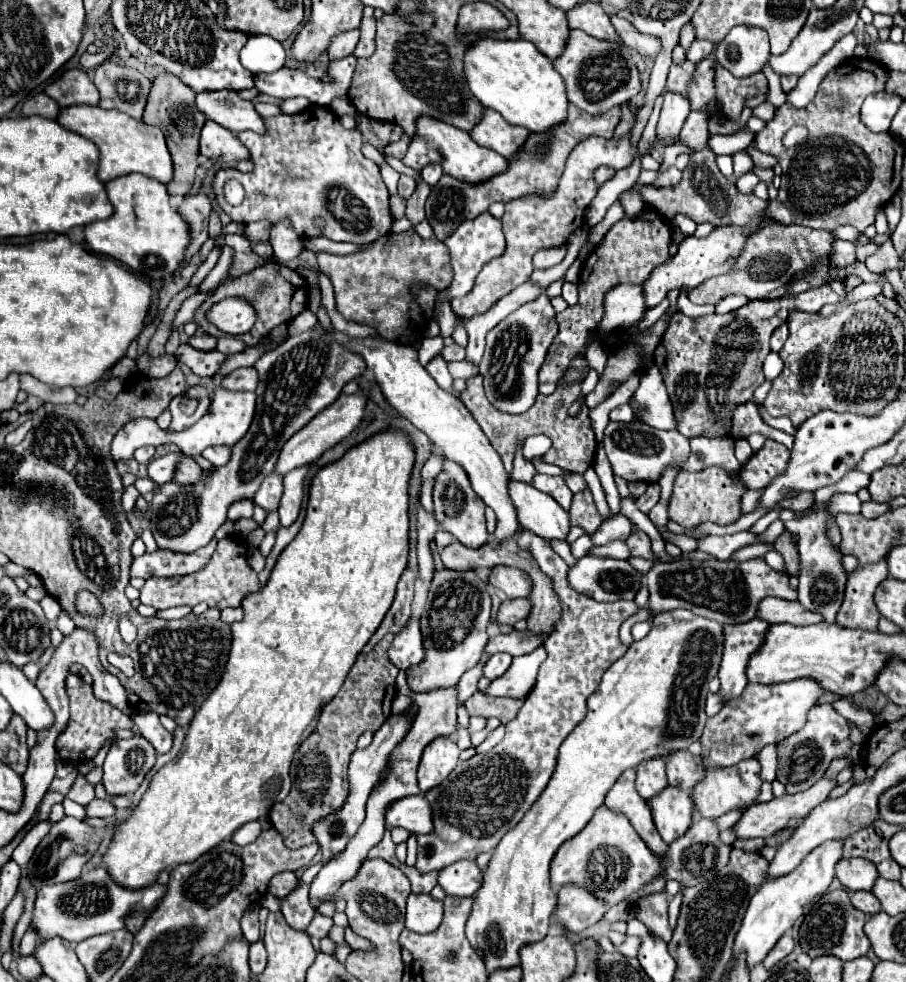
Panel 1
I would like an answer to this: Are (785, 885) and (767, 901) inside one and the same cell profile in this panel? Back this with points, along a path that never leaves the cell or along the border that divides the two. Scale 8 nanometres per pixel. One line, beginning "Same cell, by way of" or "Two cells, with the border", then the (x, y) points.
Same cell, by way of (776, 893)

